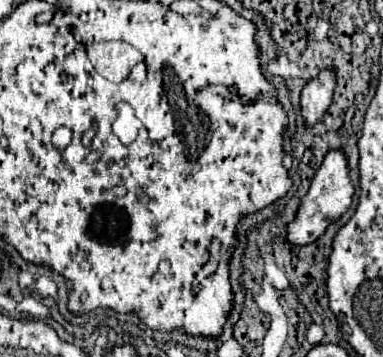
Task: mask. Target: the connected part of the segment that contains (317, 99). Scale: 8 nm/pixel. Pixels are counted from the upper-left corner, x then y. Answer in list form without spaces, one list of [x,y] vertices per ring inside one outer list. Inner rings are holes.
[[[326,69],[302,89],[300,107],[302,107],[302,117],[306,127],[312,127],[314,123],[318,123],[326,113],[326,109],[332,103],[334,85],[336,85],[336,77],[330,69]]]

